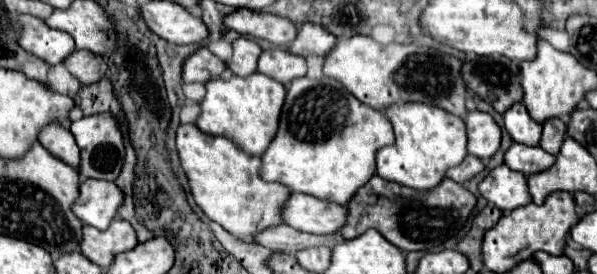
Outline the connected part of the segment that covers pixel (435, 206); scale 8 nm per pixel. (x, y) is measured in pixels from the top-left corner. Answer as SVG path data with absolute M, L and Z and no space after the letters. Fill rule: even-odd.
M375 174L349 200L347 222L339 230L339 234L349 240L349 238L361 236L369 228L379 228L385 240L389 240L403 252L411 252L411 250L429 252L463 226L463 222L467 220L475 204L477 204L477 198L467 188L463 188L461 184L449 178L441 180L441 184L431 190L413 190L395 182L387 182ZM397 190L407 190L407 192L397 196Z

